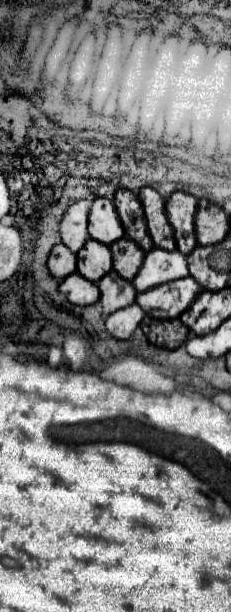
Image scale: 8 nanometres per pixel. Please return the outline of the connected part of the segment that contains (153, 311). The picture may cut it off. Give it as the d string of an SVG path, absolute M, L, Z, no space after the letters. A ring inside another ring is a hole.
M186 276L138 294L136 302L152 318L178 318L200 290L200 284L192 276Z

